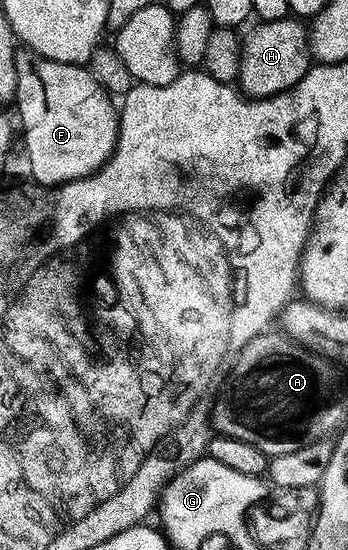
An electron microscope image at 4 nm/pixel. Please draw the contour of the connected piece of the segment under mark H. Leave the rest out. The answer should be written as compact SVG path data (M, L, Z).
M293 16L275 21L255 24L250 38L245 38L242 46L242 62L237 84L248 97L271 97L291 89L312 68L308 29L301 20Z

